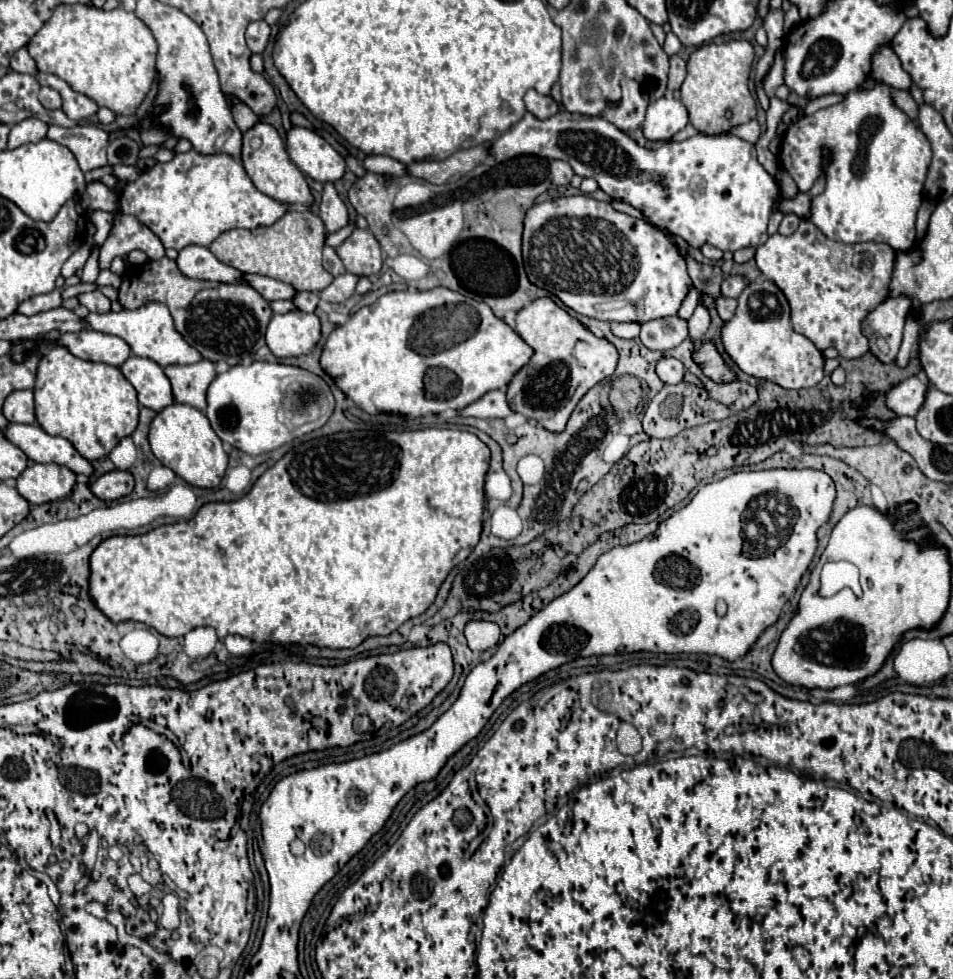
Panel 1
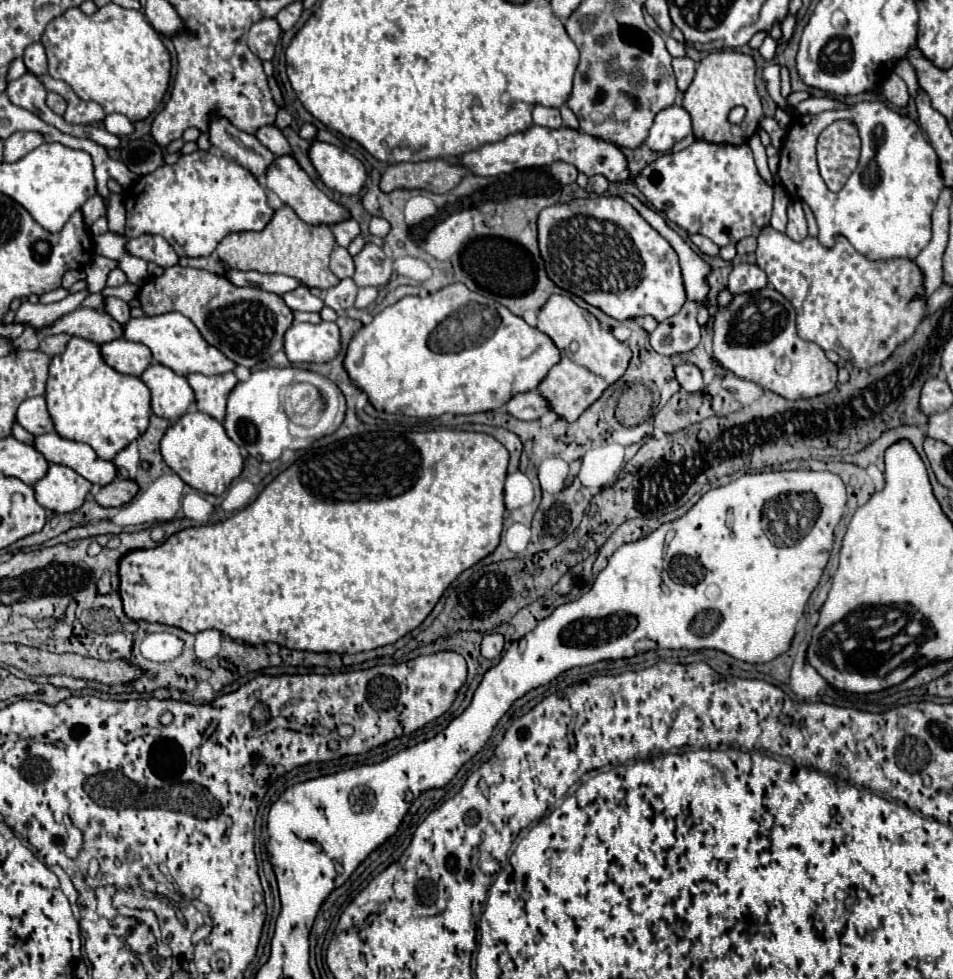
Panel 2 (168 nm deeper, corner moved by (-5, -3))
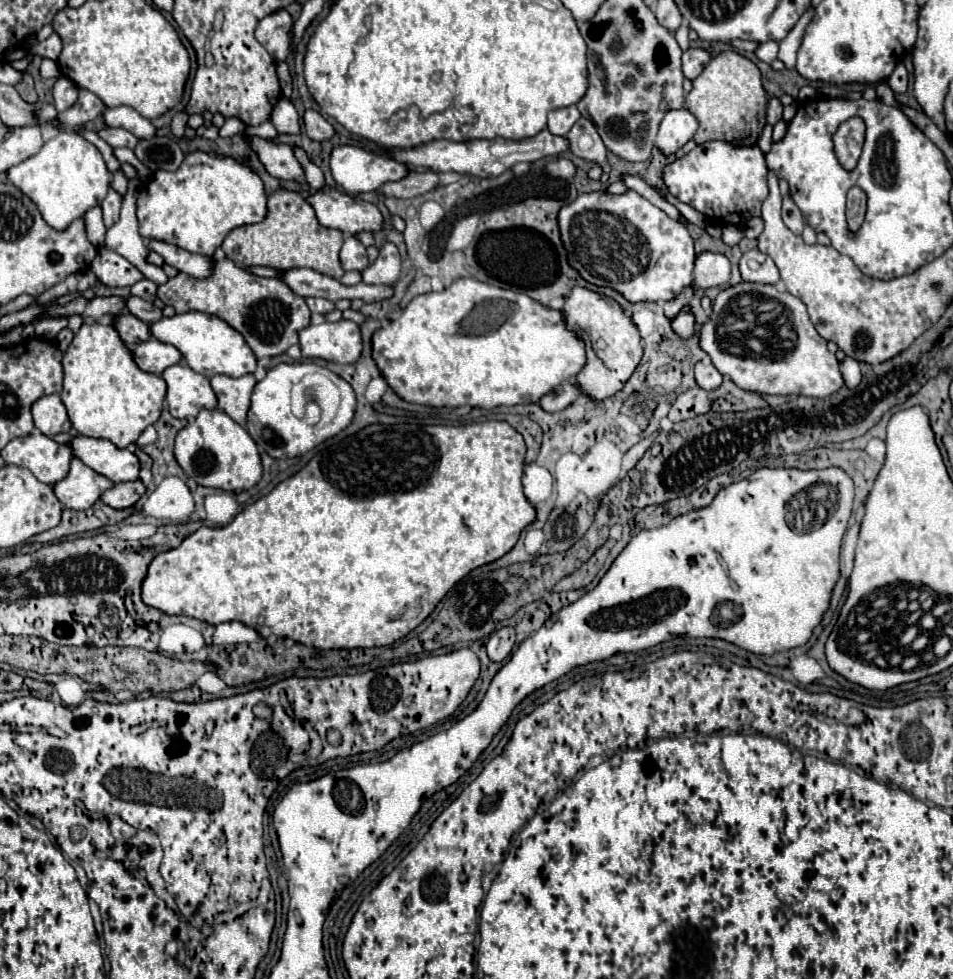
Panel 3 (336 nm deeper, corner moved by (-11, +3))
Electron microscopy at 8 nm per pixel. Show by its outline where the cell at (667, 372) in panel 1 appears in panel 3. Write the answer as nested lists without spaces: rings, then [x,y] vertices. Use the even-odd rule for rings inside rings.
[[[699,361],[699,363],[695,365],[695,383],[697,383],[701,389],[707,389],[707,391],[717,389],[717,387],[721,385],[721,381],[723,381],[721,373],[719,373],[711,363]]]

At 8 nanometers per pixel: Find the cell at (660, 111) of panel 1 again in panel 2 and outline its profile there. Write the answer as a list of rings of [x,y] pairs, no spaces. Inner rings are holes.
[[[671,105],[671,107],[659,111],[653,127],[649,129],[649,137],[645,143],[649,145],[651,151],[667,153],[673,149],[673,145],[677,141],[681,141],[689,133],[691,133],[689,113],[679,105]]]

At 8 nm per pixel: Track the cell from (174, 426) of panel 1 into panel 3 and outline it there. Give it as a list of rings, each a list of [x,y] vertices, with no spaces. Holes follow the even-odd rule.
[[[201,409],[195,421],[177,433],[173,453],[185,475],[203,487],[243,491],[251,489],[263,473],[255,441],[239,423],[219,409]]]

